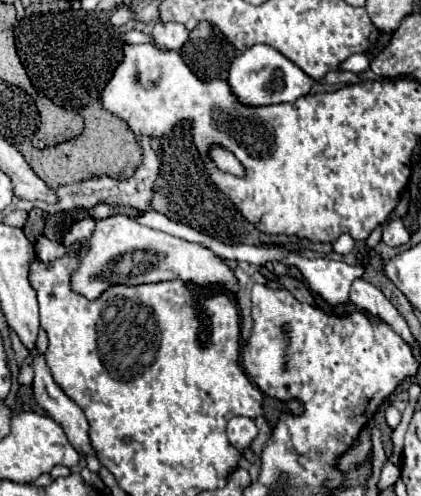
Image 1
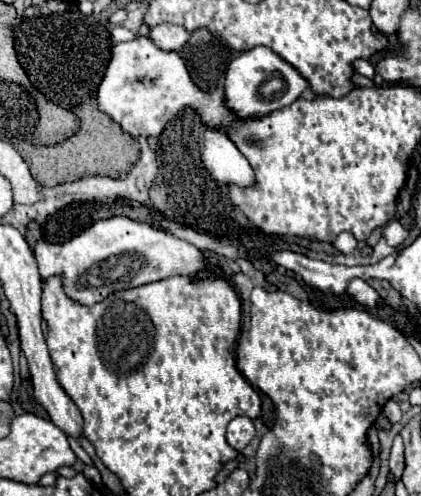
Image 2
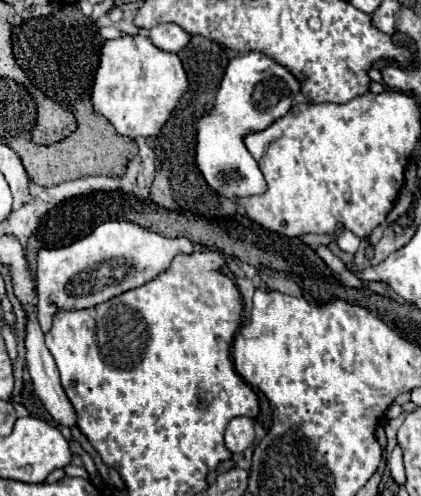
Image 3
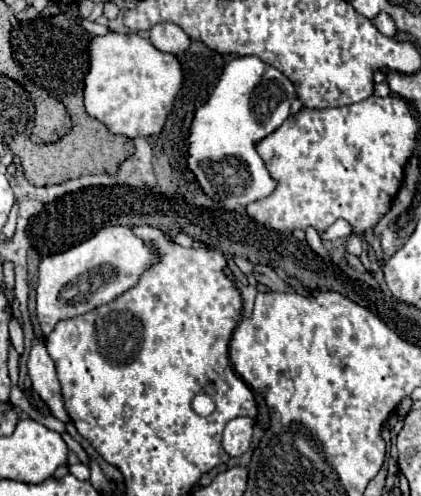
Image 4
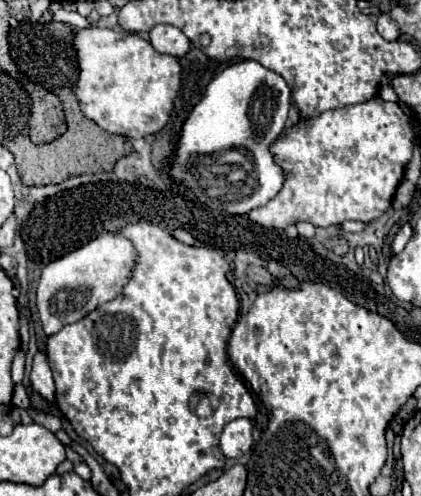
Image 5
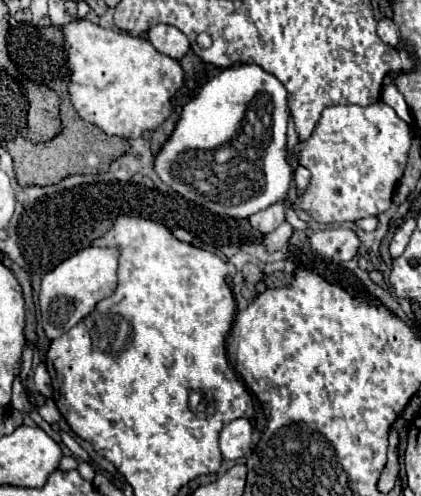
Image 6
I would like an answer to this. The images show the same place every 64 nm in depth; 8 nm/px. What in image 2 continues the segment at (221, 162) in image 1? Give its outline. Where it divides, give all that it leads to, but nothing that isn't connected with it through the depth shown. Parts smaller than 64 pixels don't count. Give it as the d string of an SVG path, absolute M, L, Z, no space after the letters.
M204 126L202 164L220 188L250 188L256 184L254 168L222 128Z

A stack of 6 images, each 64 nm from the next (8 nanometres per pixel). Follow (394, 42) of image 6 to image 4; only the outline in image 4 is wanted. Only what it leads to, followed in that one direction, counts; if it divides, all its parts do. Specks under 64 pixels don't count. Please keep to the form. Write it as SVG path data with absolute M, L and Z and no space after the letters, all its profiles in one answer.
M380 12L380 14L374 18L374 24L376 24L376 28L378 28L384 36L388 36L388 38L392 38L392 36L396 34L396 24L394 24L394 20L392 20L386 12Z

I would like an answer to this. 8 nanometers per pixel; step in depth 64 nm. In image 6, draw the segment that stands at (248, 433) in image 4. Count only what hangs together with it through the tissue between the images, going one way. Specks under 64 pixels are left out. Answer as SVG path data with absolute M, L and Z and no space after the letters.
M246 418L226 424L220 432L220 450L224 460L238 460L252 449L253 427Z

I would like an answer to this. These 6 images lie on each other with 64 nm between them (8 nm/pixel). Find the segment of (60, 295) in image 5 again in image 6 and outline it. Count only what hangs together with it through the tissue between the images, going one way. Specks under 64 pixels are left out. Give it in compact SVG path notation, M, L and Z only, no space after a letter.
M84 248L76 256L72 256L72 260L64 260L64 264L58 264L52 272L48 272L42 278L40 288L40 310L46 336L50 340L60 338L84 316L88 316L104 296L110 296L116 288L116 270L116 248Z

